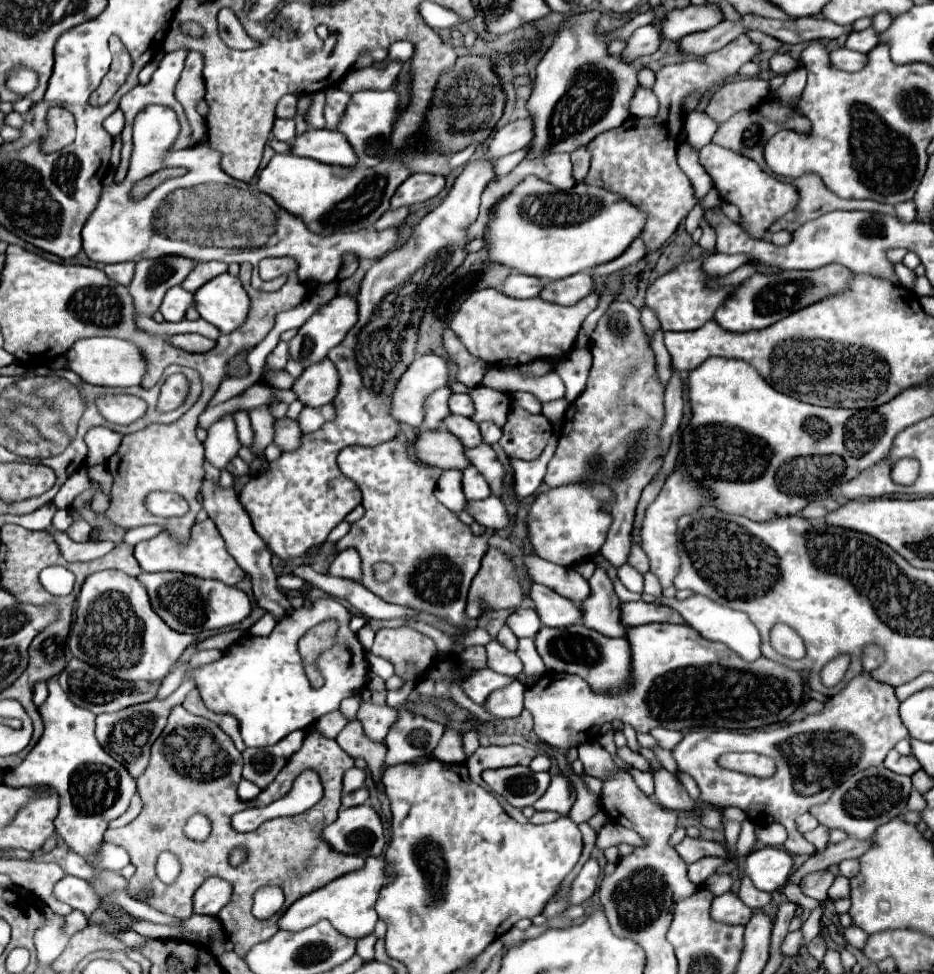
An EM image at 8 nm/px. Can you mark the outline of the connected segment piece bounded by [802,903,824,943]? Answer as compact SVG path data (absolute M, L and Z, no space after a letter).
M820 903L820 905L810 913L810 917L804 921L804 925L802 925L802 933L804 933L804 937L806 937L806 943L812 941L812 939L820 933L820 931L818 931L818 923L820 923L822 911L824 911L824 903Z

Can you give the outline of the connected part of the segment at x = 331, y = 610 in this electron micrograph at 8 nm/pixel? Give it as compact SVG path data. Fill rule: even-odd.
M328 597L314 601L312 609L302 607L284 615L284 619L278 619L278 625L268 637L240 637L224 651L220 661L204 665L192 673L206 707L216 713L222 711L234 715L240 721L240 733L246 747L268 747L296 729L310 727L322 715L336 711L342 699L358 695L358 721L362 723L366 737L376 743L384 743L386 733L396 721L396 709L388 705L374 705L362 699L370 669L366 663L366 651L362 651L362 643L348 627L350 619L350 611L336 599ZM326 619L338 619L340 629L336 645L318 659L322 677L326 681L320 689L314 689L298 655L298 639L306 635L310 627Z

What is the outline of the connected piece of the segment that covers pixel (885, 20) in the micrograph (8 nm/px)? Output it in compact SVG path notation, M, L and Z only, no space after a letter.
M878 13L874 19L872 19L872 29L876 31L876 33L882 33L882 31L886 31L886 27L890 27L890 23L892 23L892 17L890 15L886 15L886 13Z

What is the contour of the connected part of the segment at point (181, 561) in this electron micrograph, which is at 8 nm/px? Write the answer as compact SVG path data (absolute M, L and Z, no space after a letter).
M212 519L200 521L192 527L192 537L190 537L186 547L180 547L166 533L160 533L154 539L138 543L136 545L136 559L142 567L142 571L150 571L150 573L178 571L178 573L184 573L184 575L194 575L198 579L218 579L226 585L236 585L246 577L242 567L238 567L234 557L230 557L230 553L226 551L224 539L222 539L222 535L220 535L220 531L218 531L218 527Z

